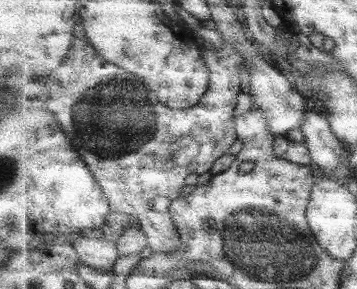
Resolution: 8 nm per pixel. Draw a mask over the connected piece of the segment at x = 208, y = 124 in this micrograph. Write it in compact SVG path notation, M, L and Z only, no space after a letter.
M77 38L77 46L69 50L69 56L64 58L61 70L53 70L53 74L41 78L41 84L27 86L32 97L41 100L41 104L45 102L45 108L56 115L60 127L72 139L73 147L80 152L81 158L108 195L112 210L135 218L147 235L148 246L155 253L180 249L180 232L169 212L155 212L151 209L153 200L159 196L165 196L171 201L178 199L189 174L209 173L219 158L230 153L235 144L239 144L235 106L237 96L241 94L242 73L239 66L243 64L244 56L233 45L225 42L217 49L205 50L204 60L212 72L211 86L208 93L201 97L200 104L191 109L172 109L165 106L157 94L137 76L107 62L87 40L81 38Z

